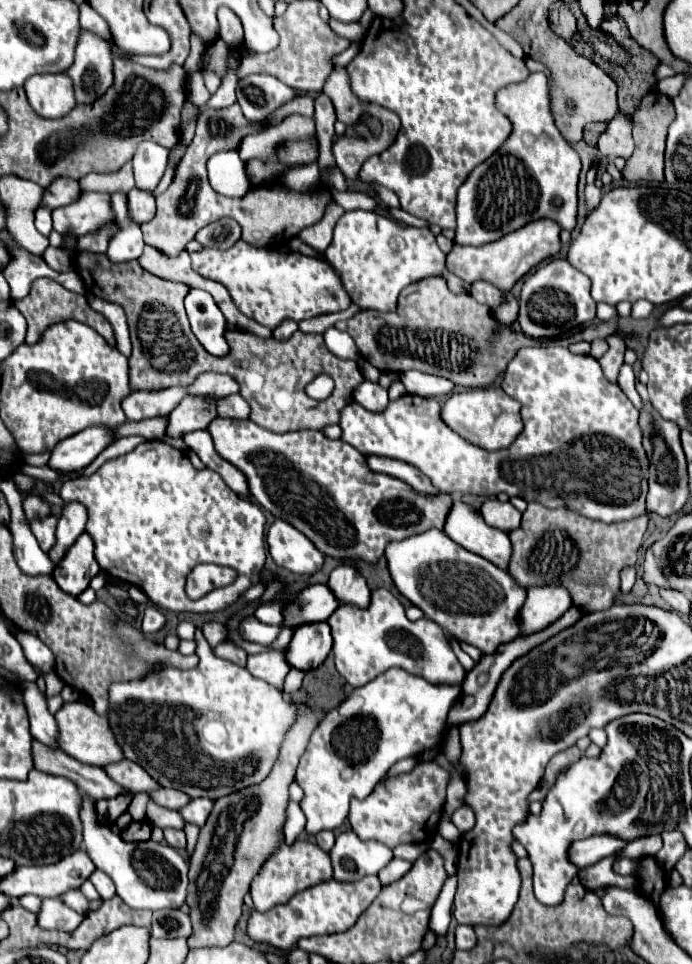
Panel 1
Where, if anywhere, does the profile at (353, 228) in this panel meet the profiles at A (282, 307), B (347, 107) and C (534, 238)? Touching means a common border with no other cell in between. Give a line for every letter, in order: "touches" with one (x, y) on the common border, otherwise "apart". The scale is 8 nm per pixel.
A: touches (345, 290)
B: apart
C: touches (454, 273)

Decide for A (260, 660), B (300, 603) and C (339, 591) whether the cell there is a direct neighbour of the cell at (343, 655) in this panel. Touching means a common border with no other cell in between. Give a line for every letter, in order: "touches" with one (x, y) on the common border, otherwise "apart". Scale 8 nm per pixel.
A: apart
B: touches (332, 613)
C: touches (360, 608)

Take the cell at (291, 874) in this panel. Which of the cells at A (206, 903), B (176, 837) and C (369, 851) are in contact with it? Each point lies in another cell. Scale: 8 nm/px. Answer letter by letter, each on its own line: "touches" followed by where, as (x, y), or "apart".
A: touches (262, 864)
B: apart
C: touches (331, 865)

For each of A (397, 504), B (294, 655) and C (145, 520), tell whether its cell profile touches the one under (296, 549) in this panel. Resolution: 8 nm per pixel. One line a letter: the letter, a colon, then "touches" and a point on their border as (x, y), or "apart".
A: touches (303, 534)
B: apart
C: touches (265, 540)

